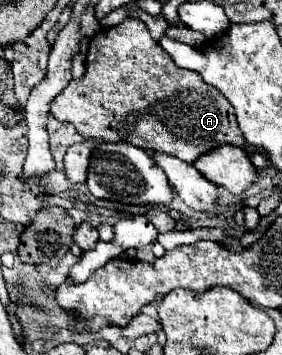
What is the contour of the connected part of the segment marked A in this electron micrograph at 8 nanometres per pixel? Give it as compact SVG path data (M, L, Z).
M126 18L126 22L114 28L102 28L92 40L86 54L86 72L80 80L72 80L52 102L50 112L60 122L76 126L82 138L100 138L104 142L130 142L142 150L162 152L176 156L188 164L198 156L214 150L220 144L248 146L236 122L232 104L210 84L202 80L198 72L180 68L166 50L154 42L144 22Z

